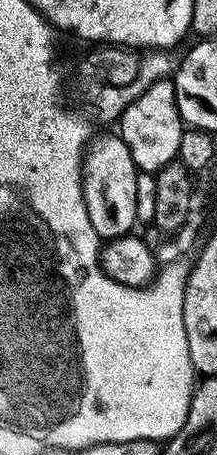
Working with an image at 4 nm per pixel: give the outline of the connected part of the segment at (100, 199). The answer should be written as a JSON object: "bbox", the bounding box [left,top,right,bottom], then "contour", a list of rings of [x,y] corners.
{"bbox":[82,133,138,240],"contour":[[[115,133],[104,134],[87,143],[86,153],[82,158],[82,185],[84,203],[94,224],[94,232],[101,240],[121,238],[123,234],[133,233],[137,225],[136,201],[138,200],[138,171],[130,156],[130,148]]]}

